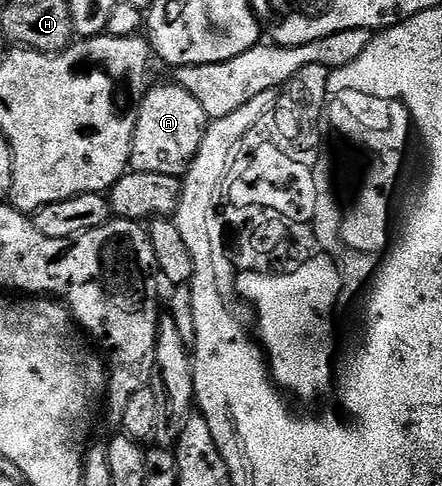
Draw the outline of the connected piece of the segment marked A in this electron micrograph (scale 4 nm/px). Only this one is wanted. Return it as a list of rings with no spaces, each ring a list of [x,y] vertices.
[[[169,82],[157,88],[149,87],[136,113],[136,129],[132,139],[131,171],[150,174],[170,174],[183,177],[202,146],[210,118],[198,98],[180,84]]]

